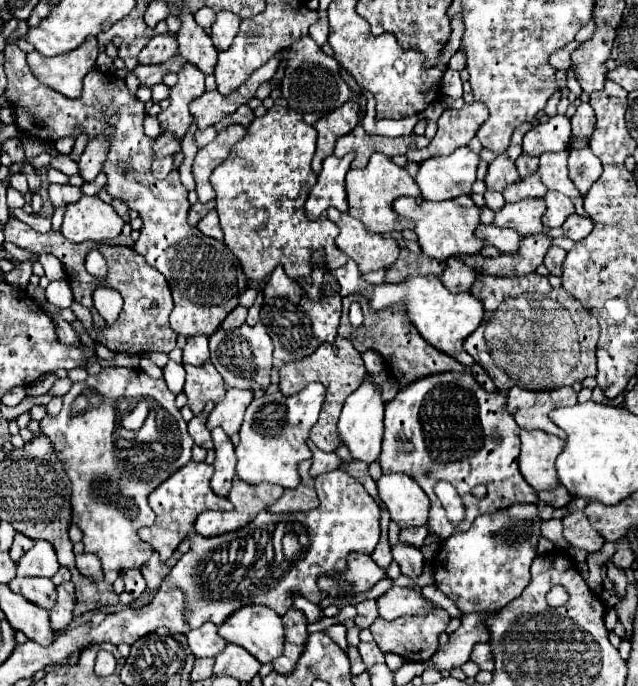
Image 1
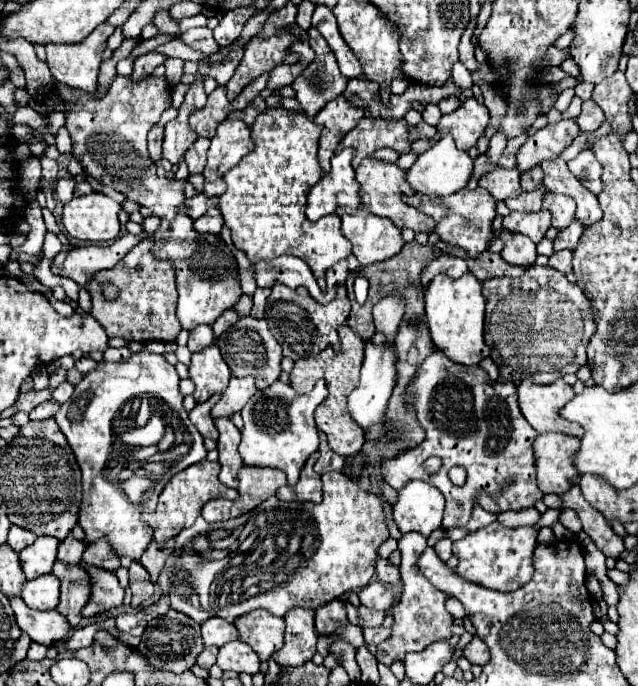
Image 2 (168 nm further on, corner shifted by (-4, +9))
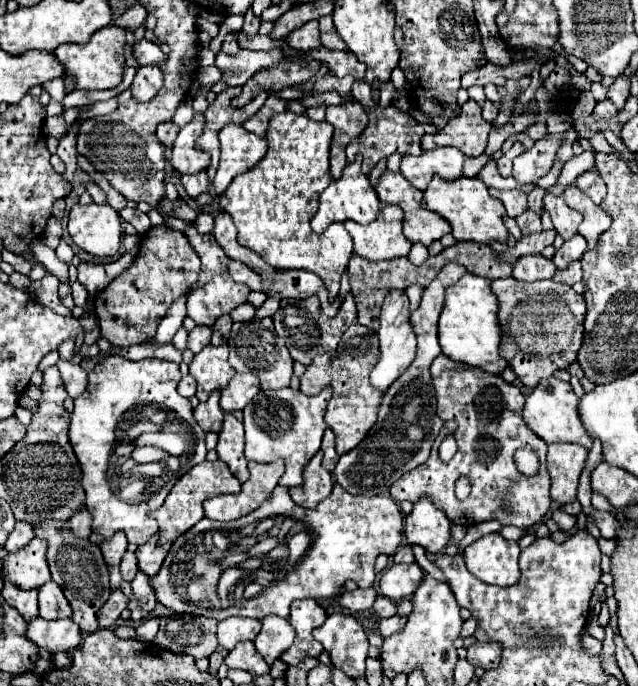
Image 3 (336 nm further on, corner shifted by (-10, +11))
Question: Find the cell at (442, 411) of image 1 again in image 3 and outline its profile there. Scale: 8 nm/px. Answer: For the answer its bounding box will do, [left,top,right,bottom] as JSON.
[389,354,551,528]

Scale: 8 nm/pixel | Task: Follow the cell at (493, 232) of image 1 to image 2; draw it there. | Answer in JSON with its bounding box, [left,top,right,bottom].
[497,230,537,268]

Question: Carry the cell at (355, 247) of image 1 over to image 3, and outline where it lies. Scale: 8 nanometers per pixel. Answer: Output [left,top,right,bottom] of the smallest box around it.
[345,206,411,262]

